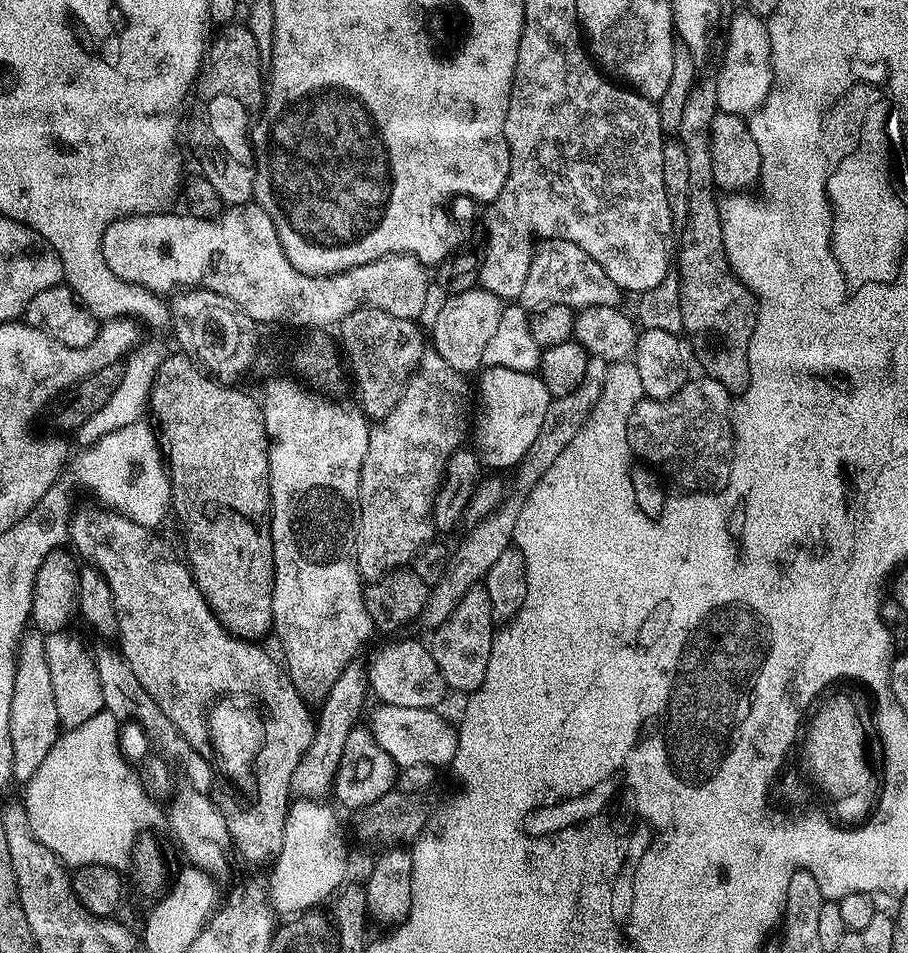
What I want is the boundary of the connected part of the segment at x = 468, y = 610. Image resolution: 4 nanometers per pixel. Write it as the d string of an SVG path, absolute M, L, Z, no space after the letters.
M482 586L466 590L466 594L454 606L450 618L439 624L431 633L430 647L442 678L454 693L471 694L479 690L482 682L488 678L490 650L494 647L494 617L488 592Z

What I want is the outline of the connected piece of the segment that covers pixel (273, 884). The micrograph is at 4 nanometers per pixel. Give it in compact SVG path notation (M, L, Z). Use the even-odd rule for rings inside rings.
M293 801L284 823L282 850L271 868L266 887L273 913L301 915L319 907L329 895L330 898L345 883L348 870L346 840L333 810L319 801Z

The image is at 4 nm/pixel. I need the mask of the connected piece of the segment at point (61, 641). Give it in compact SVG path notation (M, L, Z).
M68 630L55 632L44 642L60 728L64 730L82 726L82 722L94 718L94 714L105 711L104 695L93 653L91 651L88 653L87 646L69 632Z

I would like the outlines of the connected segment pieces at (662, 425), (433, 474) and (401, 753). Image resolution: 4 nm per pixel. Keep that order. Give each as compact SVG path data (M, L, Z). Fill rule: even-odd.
M705 375L699 379L689 379L682 390L665 400L641 398L635 401L632 413L626 417L626 444L631 455L633 452L641 456L645 465L659 470L669 481L672 479L680 487L677 489L688 494L716 494L728 486L734 463L734 404L722 382Z
M432 358L420 381L405 384L390 412L368 429L368 449L360 471L360 510L356 518L358 570L365 581L377 580L387 572L405 567L433 539L432 503L443 481L448 459L461 451L463 444L460 443L470 432L468 388L464 380L465 377L445 360Z
M379 705L372 716L370 731L386 754L396 763L397 769L419 764L451 765L456 758L458 732L439 715L437 709Z

